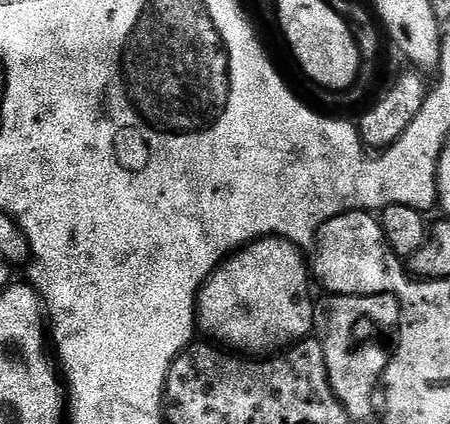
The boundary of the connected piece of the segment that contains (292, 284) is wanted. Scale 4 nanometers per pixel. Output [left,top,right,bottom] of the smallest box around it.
[196,236,315,358]

